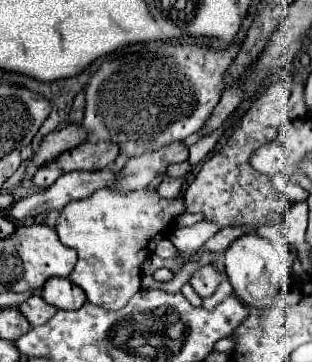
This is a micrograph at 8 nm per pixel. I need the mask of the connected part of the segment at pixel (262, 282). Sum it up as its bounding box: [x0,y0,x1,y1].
[224,232,292,308]

